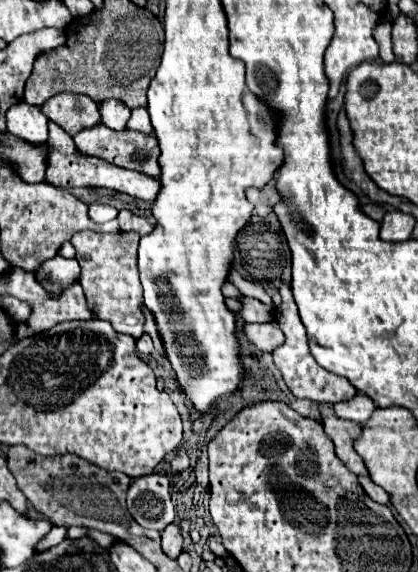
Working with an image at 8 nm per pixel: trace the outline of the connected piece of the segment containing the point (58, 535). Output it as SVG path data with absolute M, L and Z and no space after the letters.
M52 526L52 532L48 532L40 542L38 542L38 546L36 546L36 552L42 552L42 550L48 550L48 548L52 548L52 546L56 546L56 544L60 544L62 540L64 540L64 536L66 536L66 528L58 528L58 526Z

